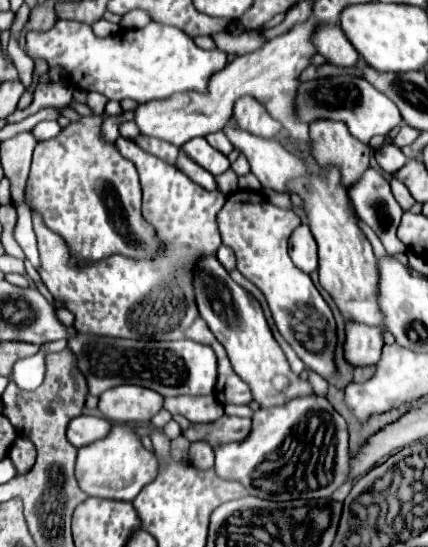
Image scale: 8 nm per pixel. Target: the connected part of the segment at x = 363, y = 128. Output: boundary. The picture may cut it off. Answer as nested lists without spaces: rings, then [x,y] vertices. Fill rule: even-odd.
[[[348,72],[302,82],[300,90],[296,94],[294,110],[296,110],[296,116],[300,118],[300,122],[304,122],[304,124],[312,124],[322,118],[332,118],[332,120],[344,122],[348,126],[350,134],[364,144],[368,144],[370,138],[376,134],[388,136],[388,132],[402,122],[400,112],[396,110],[396,104],[388,96],[380,94],[372,84],[364,82],[364,78],[358,78]]]

